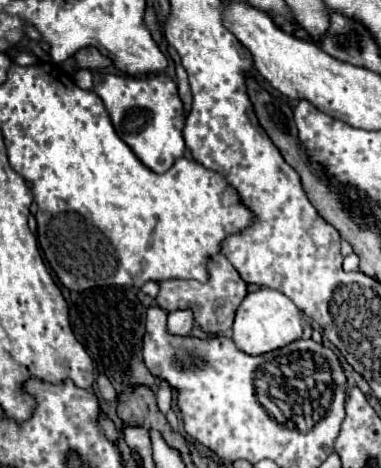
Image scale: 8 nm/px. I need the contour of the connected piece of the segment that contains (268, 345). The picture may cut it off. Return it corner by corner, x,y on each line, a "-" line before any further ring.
261,288
257,292
251,292
245,296
241,306
237,308
235,324
233,324
233,342
245,354
257,356
257,354
265,354
265,352
283,348
283,346
299,340
301,334
303,334
301,312
285,294
281,294
277,290

